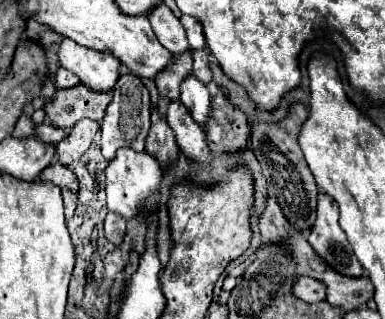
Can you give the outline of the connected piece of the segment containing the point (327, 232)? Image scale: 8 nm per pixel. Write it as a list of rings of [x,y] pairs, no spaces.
[[[318,192],[318,216],[316,224],[310,228],[308,242],[316,250],[316,254],[324,258],[340,274],[346,276],[364,274],[364,268],[356,260],[352,246],[348,244],[344,230],[338,224],[336,202],[324,192]]]

